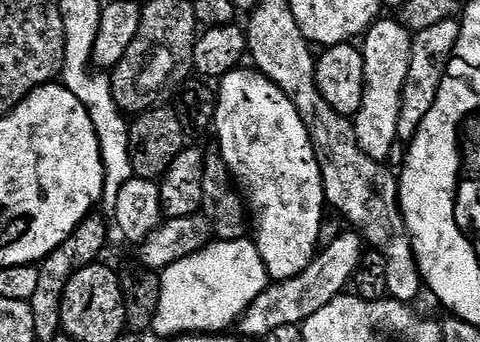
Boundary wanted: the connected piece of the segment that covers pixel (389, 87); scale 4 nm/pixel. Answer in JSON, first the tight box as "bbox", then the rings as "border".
{"bbox":[354,17,413,162],"border":[[[381,17],[372,23],[363,35],[364,95],[362,108],[354,115],[356,139],[375,162],[384,162],[398,146],[398,116],[402,108],[402,88],[406,72],[410,72],[413,31],[407,30],[395,17]]]}

